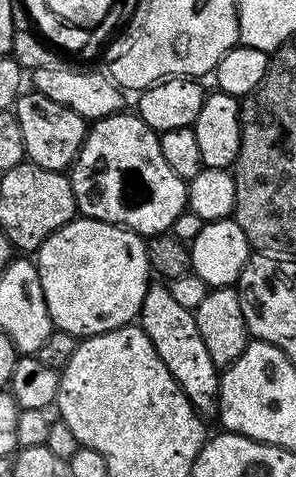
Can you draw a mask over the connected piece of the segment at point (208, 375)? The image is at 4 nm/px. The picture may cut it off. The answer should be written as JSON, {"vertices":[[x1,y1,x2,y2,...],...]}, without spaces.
{"vertices":[[149,285,146,296,142,300,142,308,138,315,138,324,150,336,150,344,154,344,154,352,162,356,162,364,170,368,170,376,178,380,178,388,186,392,186,400,196,409,197,414,205,420,215,419,220,408,220,375,221,371,210,360,210,351,202,340,202,332,198,332,195,313,170,296,167,285]]}

